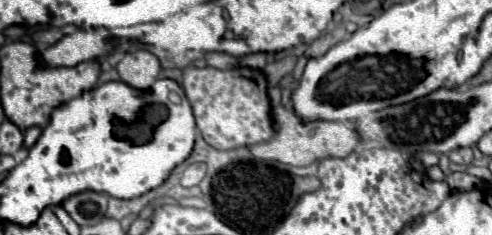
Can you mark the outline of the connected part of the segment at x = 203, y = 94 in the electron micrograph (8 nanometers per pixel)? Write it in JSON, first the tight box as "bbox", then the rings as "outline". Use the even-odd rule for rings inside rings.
{"bbox":[182,68,276,150],"outline":[[[196,68],[182,70],[182,90],[196,116],[196,128],[202,138],[216,150],[236,150],[238,146],[254,146],[270,140],[276,132],[272,128],[270,100],[266,94],[266,78],[252,68]]]}

